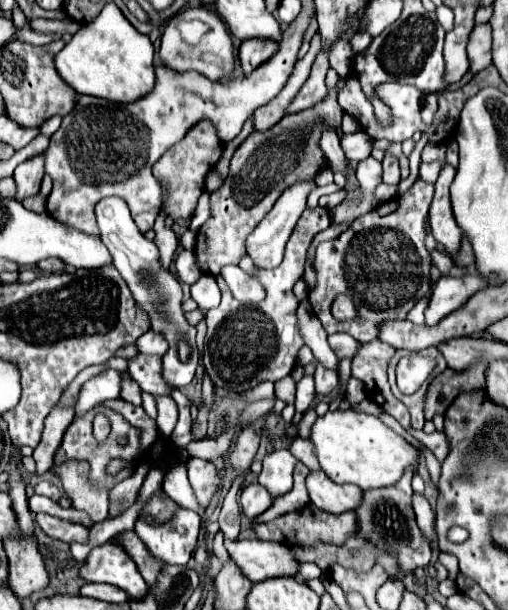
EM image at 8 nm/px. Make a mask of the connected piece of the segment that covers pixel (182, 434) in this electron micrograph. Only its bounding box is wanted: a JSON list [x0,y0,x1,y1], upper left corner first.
[171,389,193,449]

